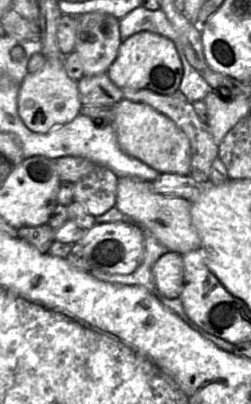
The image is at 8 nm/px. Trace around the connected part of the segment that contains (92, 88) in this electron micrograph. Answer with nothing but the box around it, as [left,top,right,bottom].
[77,73,123,105]

